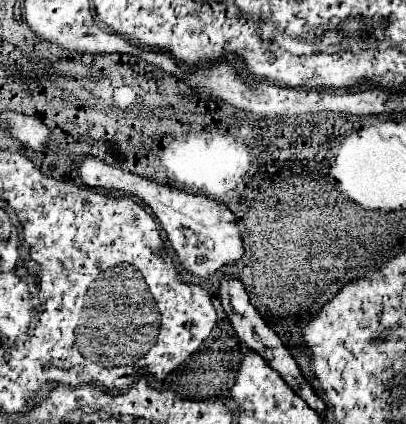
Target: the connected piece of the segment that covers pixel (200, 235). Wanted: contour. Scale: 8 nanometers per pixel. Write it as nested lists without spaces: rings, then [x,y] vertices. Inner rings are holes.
[[[95,155],[77,157],[77,175],[89,187],[107,187],[107,189],[125,191],[129,195],[137,195],[139,199],[143,199],[157,215],[161,227],[167,233],[167,239],[177,251],[179,261],[185,265],[185,269],[189,269],[191,273],[199,277],[209,277],[215,271],[219,271],[223,265],[239,261],[243,255],[243,243],[239,237],[235,215],[225,205],[219,205],[213,199],[207,199],[203,195],[191,195],[179,189],[171,189],[167,185],[159,185],[151,179],[107,165],[103,159]]]

